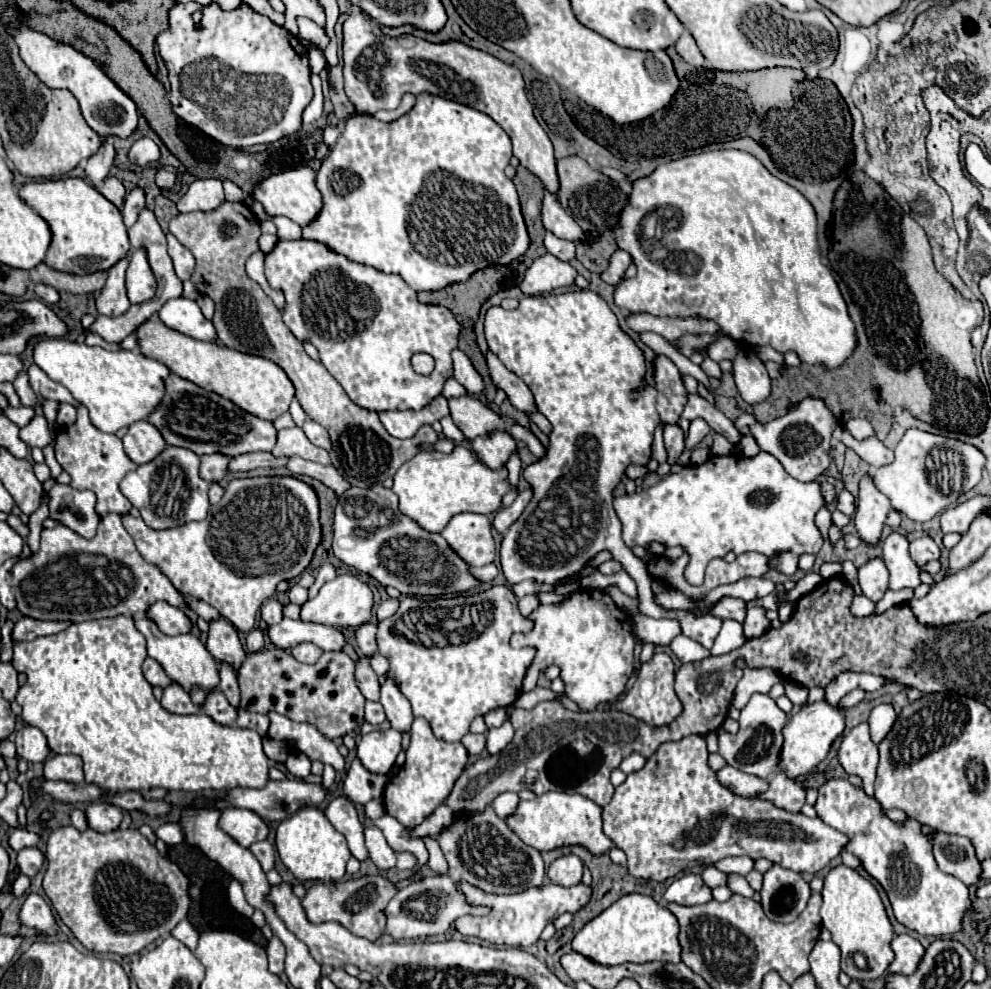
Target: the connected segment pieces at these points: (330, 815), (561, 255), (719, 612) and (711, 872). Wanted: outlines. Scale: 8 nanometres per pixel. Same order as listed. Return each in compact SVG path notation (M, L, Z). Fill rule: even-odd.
M336 797L326 807L324 815L332 823L332 827L336 831L340 831L348 839L350 853L358 861L364 861L368 857L368 851L364 847L364 833L362 833L364 827L362 827L362 823L358 819L358 811L356 811L354 803L350 799L346 799L346 797Z
M546 231L546 235L544 235L544 245L546 245L548 253L552 253L554 257L558 257L560 261L570 263L570 261L576 257L576 255L574 255L574 243L556 237L552 231Z
M724 597L718 605L710 607L710 615L724 619L734 619L734 621L744 621L746 617L746 603L742 599L732 599L732 597Z
M708 865L704 871L702 871L702 879L704 879L704 883L708 885L708 887L720 887L724 885L728 885L728 875L726 873L722 873L722 871L718 871L714 865Z

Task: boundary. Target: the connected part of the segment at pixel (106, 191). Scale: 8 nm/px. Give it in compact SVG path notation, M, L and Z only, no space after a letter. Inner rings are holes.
M108 177L108 179L102 183L100 193L102 193L110 203L114 203L116 207L121 208L123 206L126 189L116 177Z

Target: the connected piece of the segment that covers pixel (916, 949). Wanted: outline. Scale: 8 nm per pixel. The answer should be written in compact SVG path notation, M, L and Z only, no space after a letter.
M894 935L894 939L890 941L890 947L894 951L894 959L888 967L890 973L914 973L914 969L918 967L918 961L922 959L924 947L920 945L918 939L910 937L910 935Z

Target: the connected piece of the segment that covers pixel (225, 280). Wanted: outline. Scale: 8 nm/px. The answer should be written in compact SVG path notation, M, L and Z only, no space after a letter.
M224 201L214 211L192 211L186 215L176 215L170 221L170 233L186 247L196 259L196 269L192 273L194 287L208 295L216 303L214 327L218 339L236 351L258 355L274 361L284 369L288 379L296 389L296 399L308 417L328 429L332 439L332 465L342 473L342 477L356 487L370 487L394 477L398 467L418 453L418 445L432 445L438 437L430 425L424 425L410 439L396 439L386 433L384 425L378 421L374 411L362 409L350 401L344 389L334 381L320 361L306 355L302 343L284 325L280 311L264 295L260 285L252 281L246 271L246 259L258 251L260 225L256 215L246 203Z

